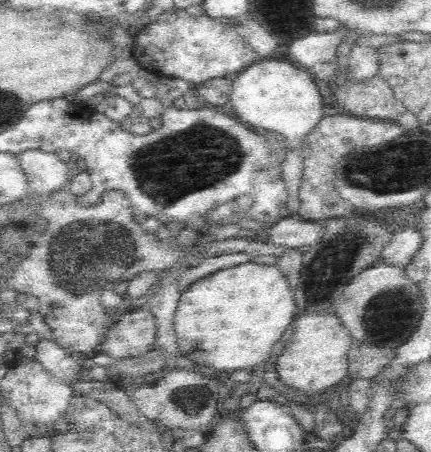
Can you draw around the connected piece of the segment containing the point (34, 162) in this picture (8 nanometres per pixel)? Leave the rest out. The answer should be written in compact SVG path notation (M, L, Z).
M34 148L16 156L26 174L28 193L33 195L50 195L54 191L66 189L73 176L72 164L62 162L58 153L46 153Z

